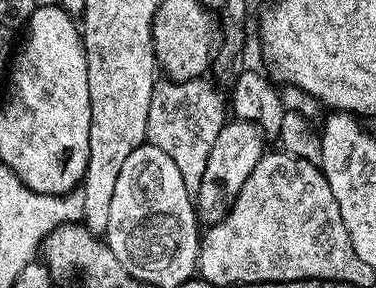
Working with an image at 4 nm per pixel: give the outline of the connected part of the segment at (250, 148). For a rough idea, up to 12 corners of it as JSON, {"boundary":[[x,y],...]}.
{"boundary":[[226,121],[196,194],[203,226],[227,220],[267,138]]}

